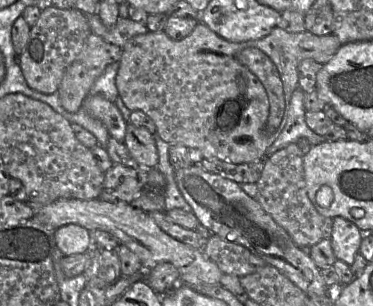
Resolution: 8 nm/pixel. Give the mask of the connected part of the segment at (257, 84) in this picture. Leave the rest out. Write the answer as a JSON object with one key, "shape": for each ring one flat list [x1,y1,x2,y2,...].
{"shape":[[200,21,193,32,181,40,172,40,163,31,147,32,132,37,122,48,115,84,125,106,131,111,140,110,147,114,156,126,156,134,165,142,171,145,179,144,187,148,197,148,204,158,218,159,234,164,250,163,268,157,266,156,267,149,278,138,287,122,291,96,298,88,299,63,304,59,313,59,323,65,332,59,341,46,341,42,334,34,318,36,307,30,300,33,289,33,279,27,273,28,267,36,261,39,235,43,223,39]]}

